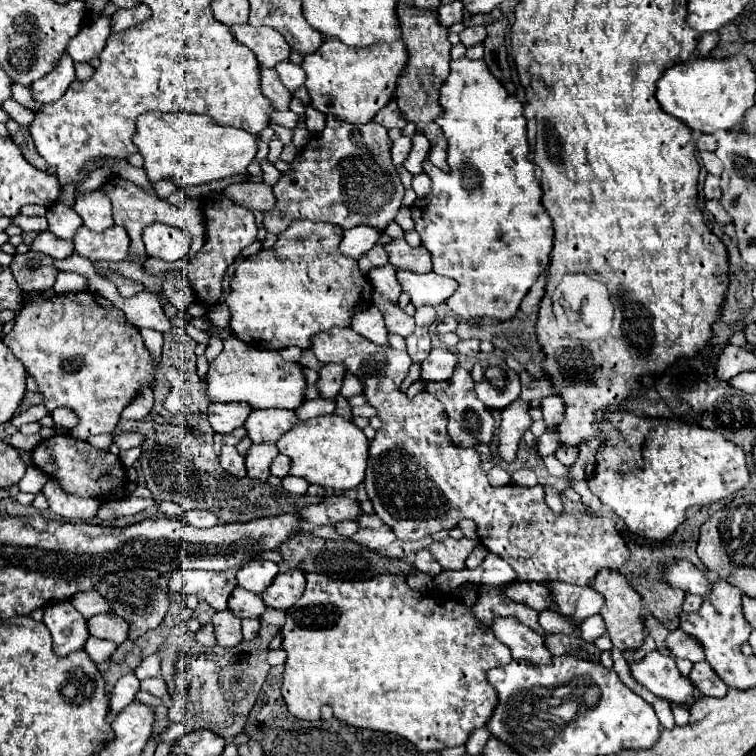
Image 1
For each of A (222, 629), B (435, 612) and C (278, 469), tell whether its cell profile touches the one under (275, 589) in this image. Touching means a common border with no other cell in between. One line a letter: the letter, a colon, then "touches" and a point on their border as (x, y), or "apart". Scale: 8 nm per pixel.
A: apart
B: touches (301, 595)
C: apart

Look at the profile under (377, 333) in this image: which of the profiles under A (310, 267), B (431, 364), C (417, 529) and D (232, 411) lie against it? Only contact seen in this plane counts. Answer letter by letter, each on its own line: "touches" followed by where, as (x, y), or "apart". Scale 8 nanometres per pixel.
A: touches (357, 313)
B: apart
C: touches (367, 338)
D: apart

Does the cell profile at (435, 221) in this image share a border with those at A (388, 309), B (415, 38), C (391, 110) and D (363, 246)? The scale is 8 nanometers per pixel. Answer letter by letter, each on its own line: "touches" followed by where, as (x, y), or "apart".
A: apart
B: touches (439, 93)
C: apart
D: apart

